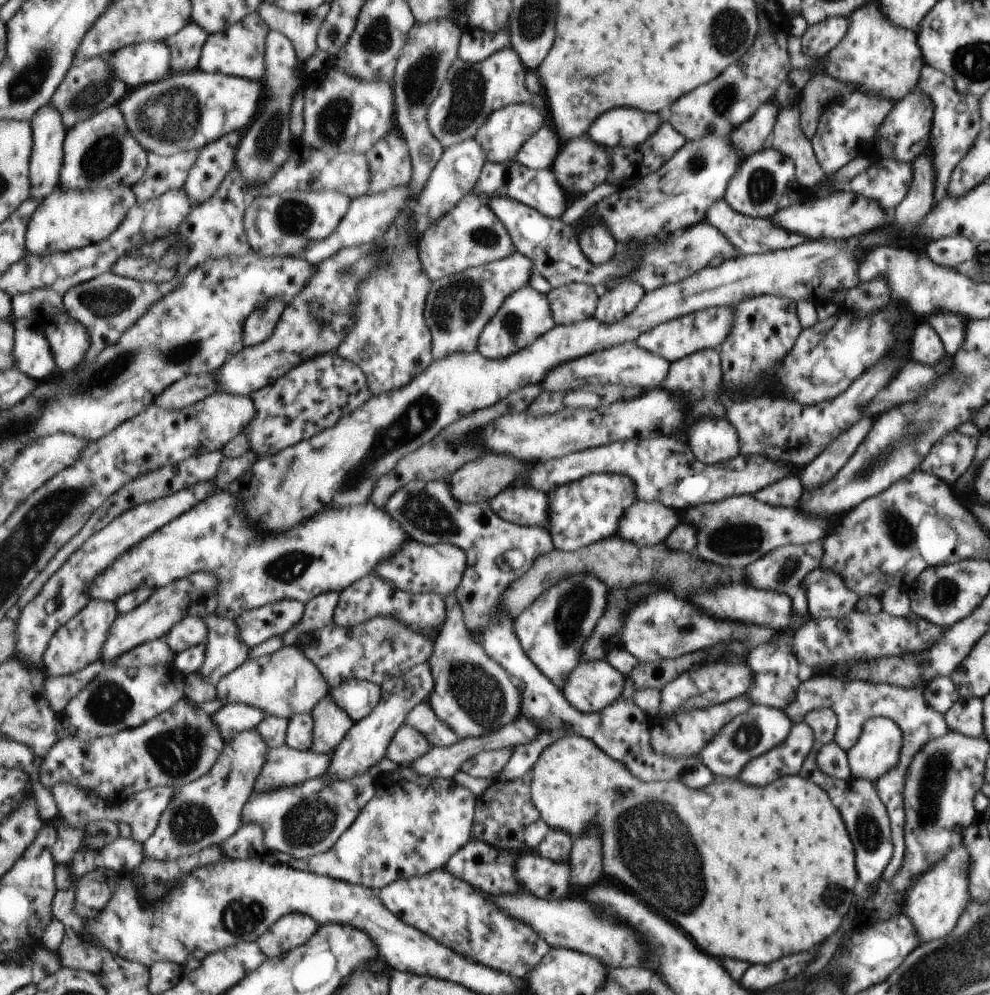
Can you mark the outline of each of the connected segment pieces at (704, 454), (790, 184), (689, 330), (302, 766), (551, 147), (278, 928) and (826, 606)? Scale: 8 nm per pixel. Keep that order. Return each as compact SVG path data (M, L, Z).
M723 418L717 422L699 422L691 428L687 444L691 444L691 452L695 452L703 464L723 462L739 454L737 434Z
M768 146L746 156L730 176L722 199L735 211L748 217L769 219L778 211L799 203L800 184L795 180L794 163Z
M729 305L709 307L659 323L657 327L642 333L634 341L639 348L647 349L650 353L655 353L657 356L663 357L668 363L672 363L700 350L717 350L729 334L732 318L733 313Z
M288 744L270 748L254 790L258 793L277 791L279 788L295 787L319 779L330 767L332 754L319 754L314 750L300 751Z
M543 125L522 144L515 160L530 169L549 169L559 152L560 145L561 140L553 128Z
M291 913L279 919L257 941L269 959L282 957L309 943L321 930L321 924L308 914Z
M821 566L808 573L798 587L805 589L808 614L813 618L842 617L845 613L854 610L855 603L858 603L859 596L843 584L841 577Z

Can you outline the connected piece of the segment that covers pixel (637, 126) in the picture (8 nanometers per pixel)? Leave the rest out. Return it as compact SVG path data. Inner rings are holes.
M613 108L611 112L603 112L595 124L590 124L589 130L585 134L598 145L602 147L634 147L641 144L653 131L661 124L659 116L655 114L643 114L639 110L631 108Z

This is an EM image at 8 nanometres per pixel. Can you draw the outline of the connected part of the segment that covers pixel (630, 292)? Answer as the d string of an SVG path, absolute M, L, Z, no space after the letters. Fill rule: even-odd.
M625 280L605 292L599 291L598 294L598 304L593 317L603 324L613 324L634 311L644 292L637 283Z

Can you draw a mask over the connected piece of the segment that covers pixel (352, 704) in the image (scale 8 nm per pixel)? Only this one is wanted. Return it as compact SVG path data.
M351 679L338 689L330 691L331 696L347 711L347 716L356 723L365 719L381 700L381 686Z

